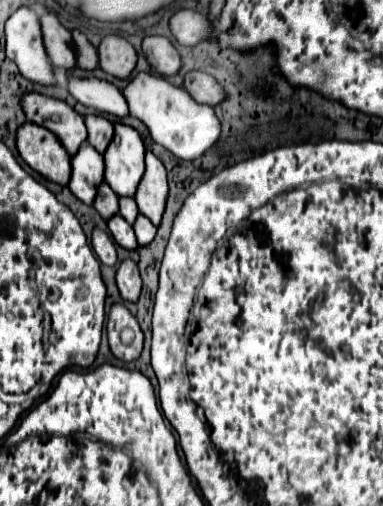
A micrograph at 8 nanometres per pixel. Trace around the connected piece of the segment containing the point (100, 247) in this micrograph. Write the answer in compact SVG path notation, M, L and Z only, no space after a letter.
M94 230L92 234L92 248L98 256L98 260L106 266L116 266L118 264L118 256L116 256L116 246L112 242L112 238L102 232L102 230Z

